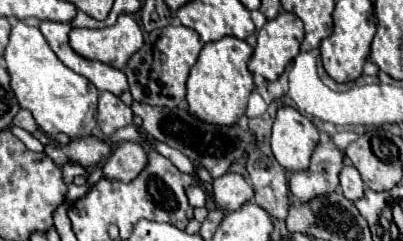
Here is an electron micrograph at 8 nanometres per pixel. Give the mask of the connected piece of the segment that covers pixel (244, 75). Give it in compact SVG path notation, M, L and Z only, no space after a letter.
M222 37L220 41L206 43L186 83L188 113L200 117L200 121L208 121L210 125L236 125L246 113L248 97L254 91L252 73L248 71L250 57L252 47L236 37Z

